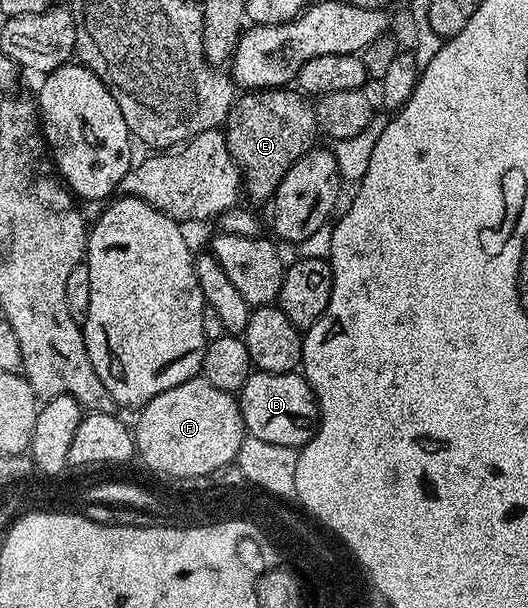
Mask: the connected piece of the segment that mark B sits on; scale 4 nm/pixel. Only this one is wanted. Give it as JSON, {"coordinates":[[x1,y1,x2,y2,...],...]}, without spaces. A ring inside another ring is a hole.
{"coordinates":[[254,372,249,375,247,384,239,391,239,405,248,437,257,437,259,440,265,440,267,444,300,448,306,446,317,433,321,408,317,404,317,395,313,393,304,373,263,374]]}

